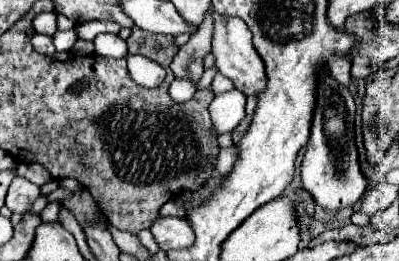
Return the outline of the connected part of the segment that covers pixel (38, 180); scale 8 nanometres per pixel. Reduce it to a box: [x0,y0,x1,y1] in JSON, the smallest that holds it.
[19,163,51,187]

